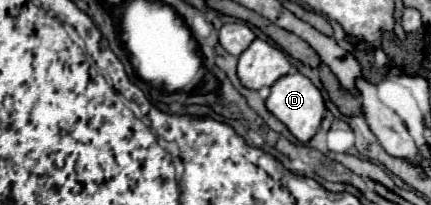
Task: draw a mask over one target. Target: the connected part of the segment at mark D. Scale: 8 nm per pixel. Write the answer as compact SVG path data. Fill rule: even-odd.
M293 73L287 77L281 77L273 87L271 95L267 97L267 109L301 141L307 143L319 129L323 113L325 113L325 101L321 91L301 73Z

